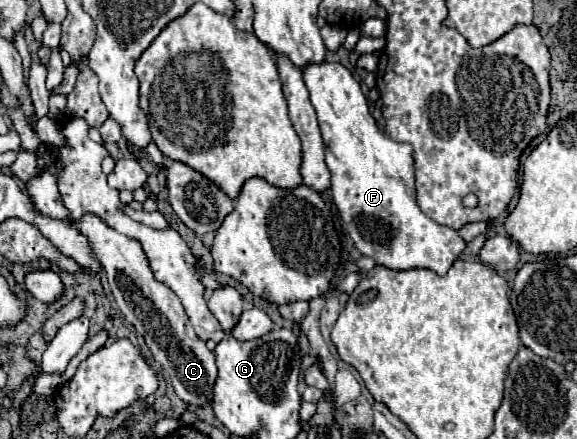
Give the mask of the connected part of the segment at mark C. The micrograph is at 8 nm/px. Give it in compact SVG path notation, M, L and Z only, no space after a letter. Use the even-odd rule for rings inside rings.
M84 214L80 218L78 230L92 244L92 252L96 252L96 258L100 260L108 276L116 306L124 314L126 322L138 334L142 334L154 360L172 382L176 396L188 404L212 404L212 386L218 374L214 354L206 348L204 340L196 336L178 296L166 284L160 284L152 276L152 270L148 268L148 258L144 256L140 244L116 232L114 228L108 228L104 220L92 214Z

